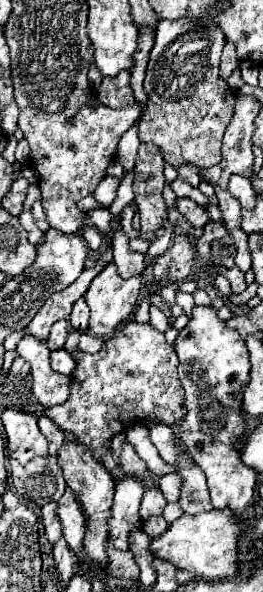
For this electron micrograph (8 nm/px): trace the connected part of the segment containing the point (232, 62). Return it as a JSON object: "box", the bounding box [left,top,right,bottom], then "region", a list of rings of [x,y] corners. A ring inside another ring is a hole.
{"box":[220,43,238,79],"region":[[[226,43],[224,55],[222,55],[222,61],[220,61],[220,77],[228,79],[236,67],[238,67],[238,57],[236,57],[236,51],[234,51],[234,43]]]}

